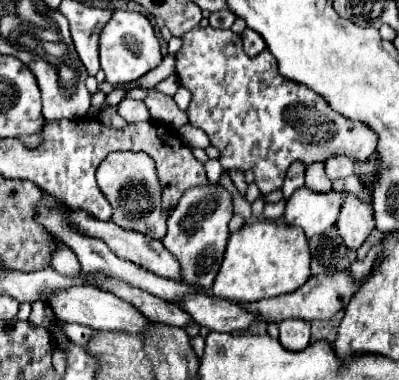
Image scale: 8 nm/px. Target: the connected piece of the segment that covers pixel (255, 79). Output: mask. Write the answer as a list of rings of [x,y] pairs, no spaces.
[[[212,26],[192,28],[182,36],[182,42],[184,44],[176,54],[176,74],[180,84],[192,92],[192,102],[186,110],[190,124],[202,128],[208,134],[210,144],[220,150],[220,164],[224,170],[252,170],[264,196],[282,188],[286,170],[296,160],[312,164],[340,154],[352,158],[354,162],[364,162],[376,152],[378,136],[368,128],[368,124],[352,122],[340,116],[340,112],[332,112],[320,94],[280,76],[276,58],[268,50],[250,58],[242,52],[242,40],[238,34],[232,30],[216,30]]]

